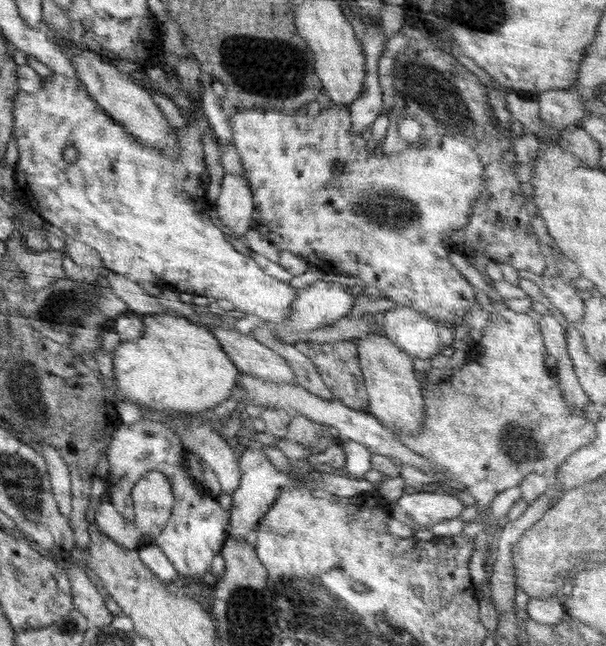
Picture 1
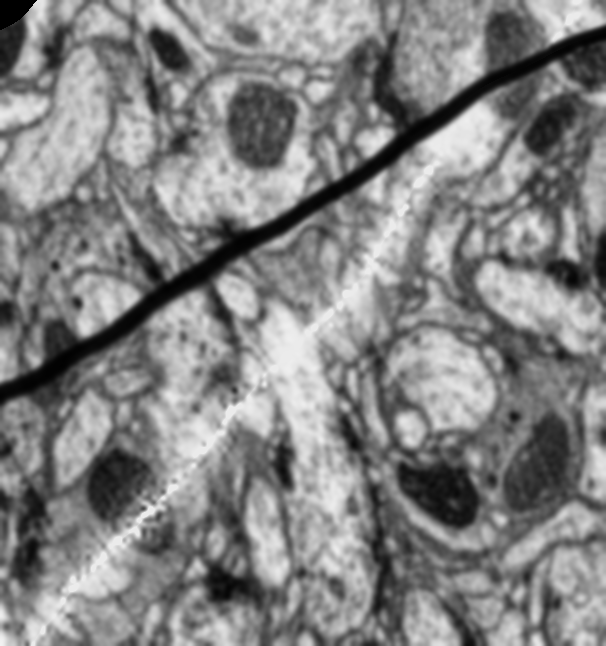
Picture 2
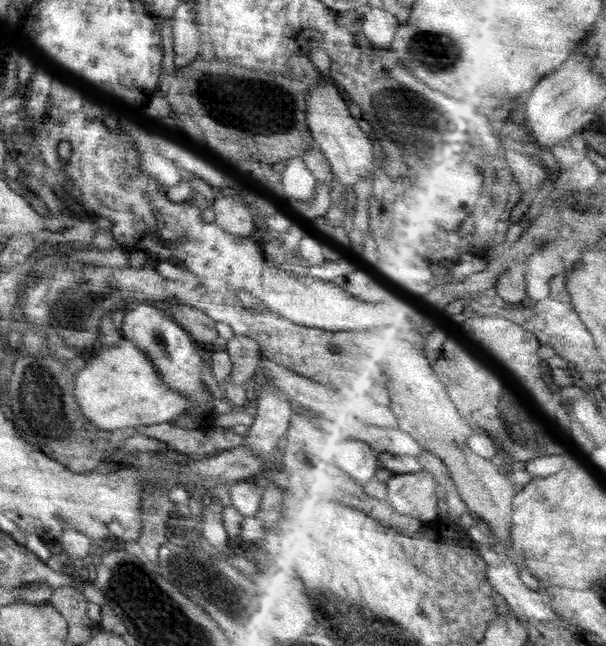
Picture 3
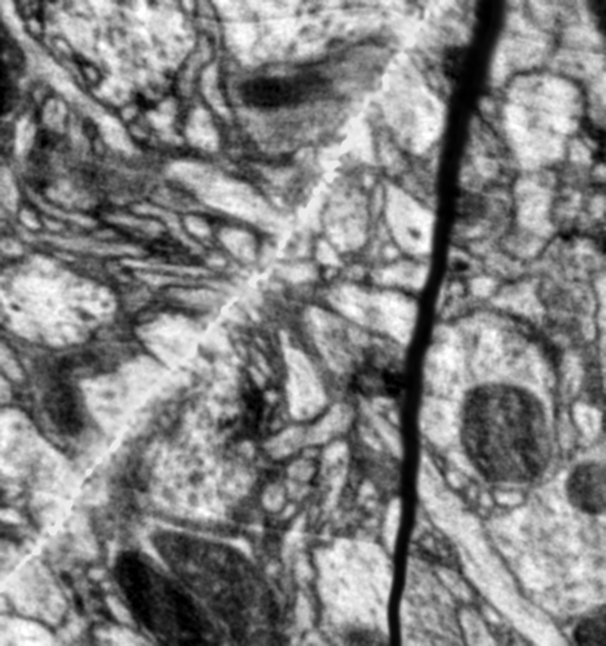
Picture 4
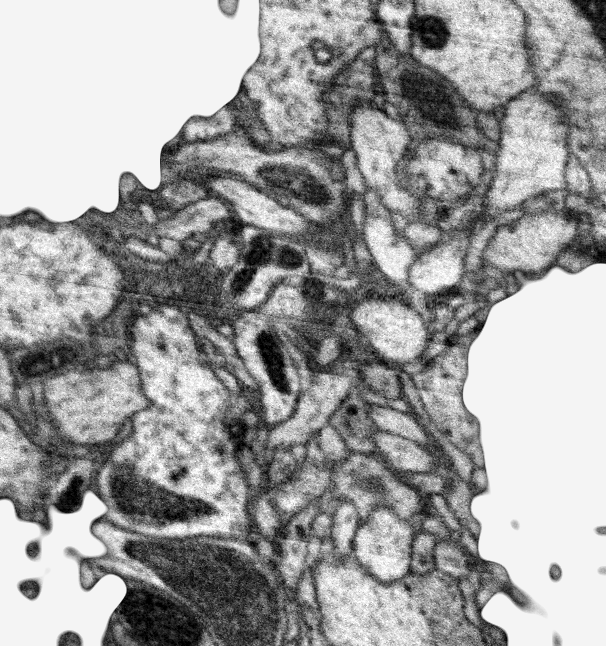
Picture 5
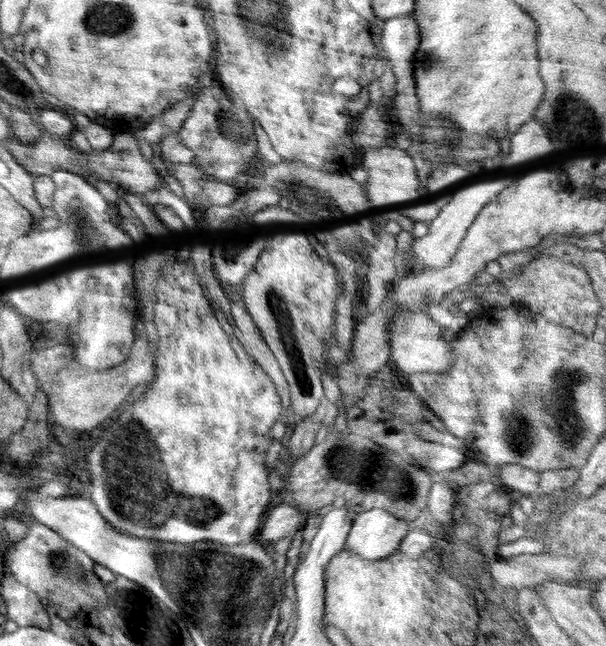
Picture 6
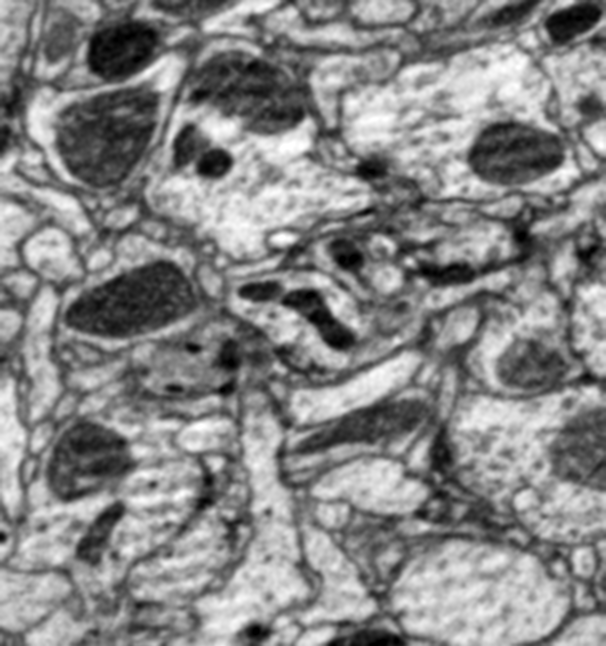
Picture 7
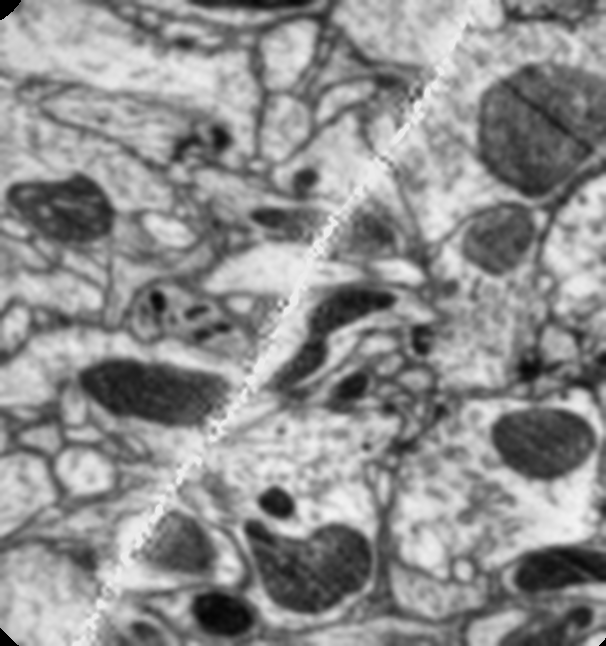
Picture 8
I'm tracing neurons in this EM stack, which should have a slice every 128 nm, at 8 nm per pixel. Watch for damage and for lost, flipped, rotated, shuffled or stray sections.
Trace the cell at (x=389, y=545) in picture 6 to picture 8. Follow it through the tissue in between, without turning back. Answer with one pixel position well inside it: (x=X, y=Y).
(x=83, y=471)

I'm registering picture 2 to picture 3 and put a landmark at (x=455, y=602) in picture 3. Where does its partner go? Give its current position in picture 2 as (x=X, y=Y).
(x=440, y=38)

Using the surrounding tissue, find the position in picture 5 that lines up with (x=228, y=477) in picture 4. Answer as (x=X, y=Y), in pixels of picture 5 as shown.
(x=205, y=493)

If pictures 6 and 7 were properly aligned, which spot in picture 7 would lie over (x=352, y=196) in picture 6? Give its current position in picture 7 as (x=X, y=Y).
(x=412, y=440)

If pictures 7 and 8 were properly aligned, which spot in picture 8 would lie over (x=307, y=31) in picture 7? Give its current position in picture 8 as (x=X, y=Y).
(x=395, y=632)

